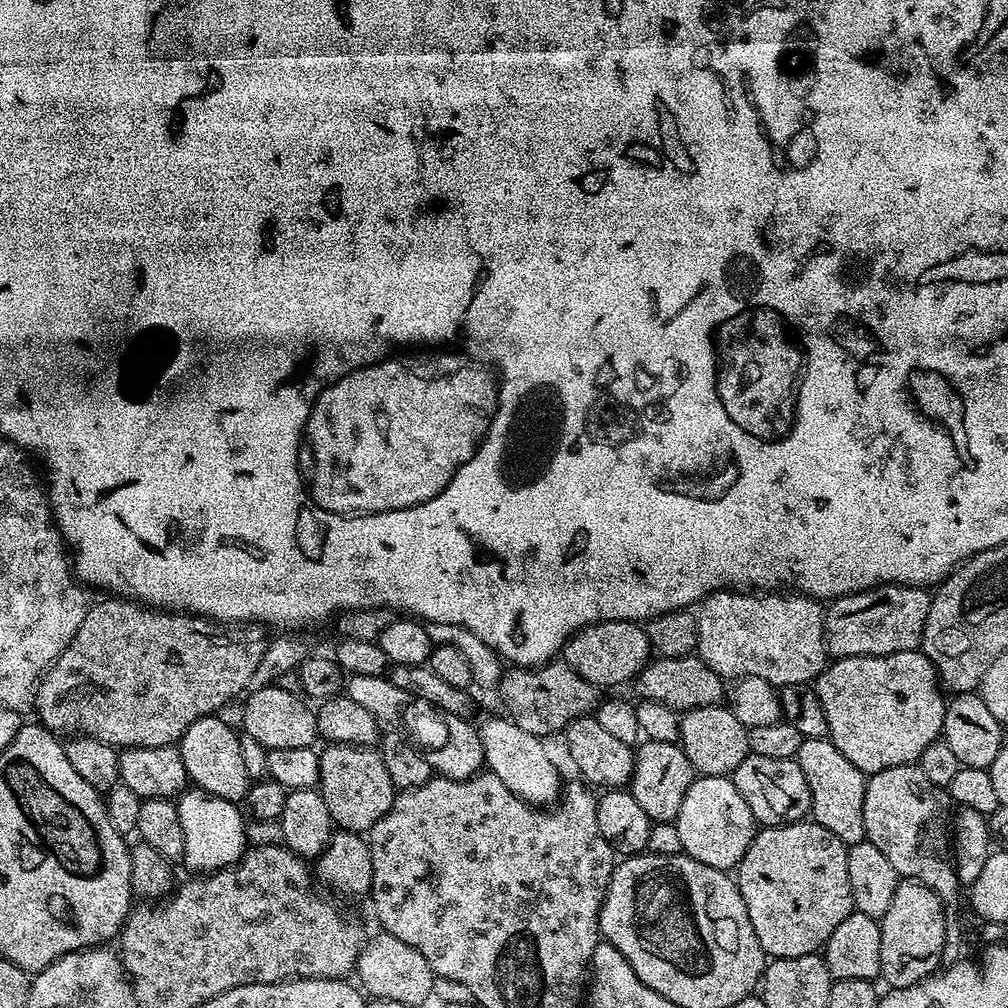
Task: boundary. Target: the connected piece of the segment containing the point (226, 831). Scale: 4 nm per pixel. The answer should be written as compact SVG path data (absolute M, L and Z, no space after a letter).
M189 786L180 793L176 809L182 822L184 831L184 854L182 864L189 868L192 874L207 874L217 872L219 868L226 868L237 864L246 851L244 844L244 816L245 813L239 812L237 805L226 798L218 798L206 790L195 786Z

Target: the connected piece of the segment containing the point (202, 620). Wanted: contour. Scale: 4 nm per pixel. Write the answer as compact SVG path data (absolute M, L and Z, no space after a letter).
M100 598L89 607L86 618L82 618L82 626L78 626L78 634L70 642L70 646L62 653L56 663L44 673L41 681L36 686L34 709L38 715L39 723L48 728L53 734L79 734L98 738L98 742L106 742L112 748L123 750L125 748L167 748L179 745L182 734L198 718L219 713L223 704L228 704L240 691L247 689L254 675L254 670L262 661L263 652L267 650L269 637L264 636L265 629L258 624L241 624L239 626L221 626L215 620L202 616L193 616L187 612L173 612L159 608L149 608L135 600L123 598Z

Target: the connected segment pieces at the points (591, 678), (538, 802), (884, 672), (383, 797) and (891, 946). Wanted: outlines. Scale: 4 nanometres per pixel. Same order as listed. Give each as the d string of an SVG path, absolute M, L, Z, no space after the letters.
M599 620L597 624L588 624L579 628L577 632L567 640L562 649L563 663L572 668L586 682L595 684L597 689L616 688L619 684L635 681L636 676L653 659L652 643L648 637L645 625L635 620Z
M500 714L479 721L478 729L487 771L502 778L502 782L505 786L510 786L515 796L533 806L552 806L559 801L562 795L562 779L560 780L560 772L544 745L547 743L541 737L526 734L522 726Z
M923 651L836 658L816 677L814 687L826 718L827 739L865 774L881 772L890 766L916 764L922 750L926 750L930 742L941 739L944 731L946 696L937 677L936 667L928 661Z
M332 742L328 749L320 752L320 782L318 790L326 802L326 810L330 810L330 818L337 829L346 832L367 834L374 822L382 818L396 801L398 789L386 770L386 762L382 762L379 751L375 747L351 742Z
M901 879L894 890L894 898L886 909L886 914L879 917L880 933L882 934L882 966L880 976L885 980L889 989L912 987L920 981L927 980L941 967L943 936L946 934L946 922L944 921L944 907L926 886L917 880Z

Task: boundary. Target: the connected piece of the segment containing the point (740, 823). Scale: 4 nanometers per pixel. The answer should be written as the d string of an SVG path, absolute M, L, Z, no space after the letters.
M697 775L690 790L686 790L686 798L682 798L674 823L683 855L723 872L735 869L758 831L750 806L746 806L742 794L726 776Z

